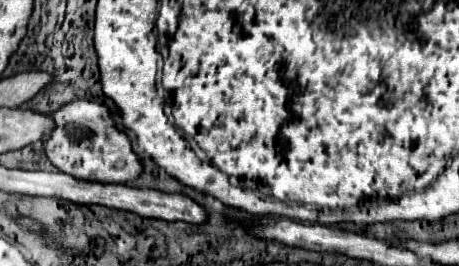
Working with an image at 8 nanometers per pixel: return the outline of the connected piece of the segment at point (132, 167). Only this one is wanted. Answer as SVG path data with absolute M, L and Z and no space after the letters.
M69 102L53 112L55 130L45 142L47 158L61 172L103 184L125 184L143 174L143 162L133 152L131 138L117 128L111 110L97 102Z

